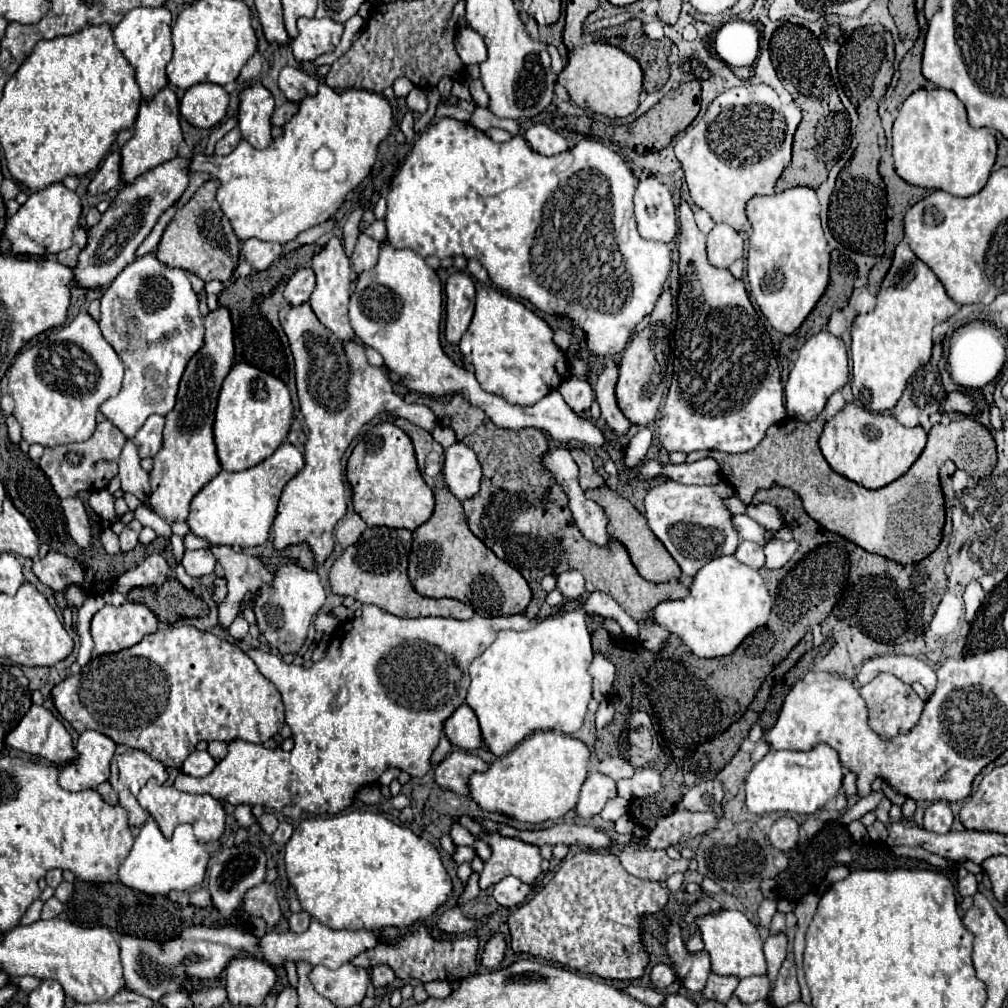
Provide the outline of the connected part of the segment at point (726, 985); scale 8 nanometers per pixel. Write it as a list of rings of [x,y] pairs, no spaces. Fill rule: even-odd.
[[[709,974],[707,986],[703,988],[703,998],[705,1000],[717,1000],[717,1002],[727,1002],[733,996],[733,990],[737,988],[739,978],[733,976],[719,976],[719,974]]]

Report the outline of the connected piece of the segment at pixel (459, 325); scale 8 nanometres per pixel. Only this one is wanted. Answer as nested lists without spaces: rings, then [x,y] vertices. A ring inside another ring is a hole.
[[[455,272],[447,278],[447,320],[445,320],[445,340],[457,344],[465,334],[475,308],[475,282],[467,272]]]

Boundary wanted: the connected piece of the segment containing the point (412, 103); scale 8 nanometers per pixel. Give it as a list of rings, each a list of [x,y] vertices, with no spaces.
[[[413,88],[413,90],[409,92],[409,96],[407,96],[407,106],[409,106],[413,112],[423,114],[423,112],[427,110],[427,98],[425,98],[423,90]]]

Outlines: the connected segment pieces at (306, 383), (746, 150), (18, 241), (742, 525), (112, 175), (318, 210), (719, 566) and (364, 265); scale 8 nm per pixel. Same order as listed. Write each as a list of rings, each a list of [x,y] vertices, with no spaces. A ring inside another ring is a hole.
[[[309,304],[281,308],[279,316],[291,344],[297,394],[309,436],[305,444],[305,468],[287,482],[279,500],[273,524],[275,548],[283,550],[289,544],[307,542],[317,564],[321,564],[333,550],[333,528],[347,512],[341,456],[359,434],[361,426],[371,422],[377,414],[389,412],[431,432],[437,426],[437,418],[427,406],[407,404],[397,396],[385,370],[369,366],[363,346],[357,342],[339,342],[335,334],[317,320]]]
[[[763,34],[755,74],[751,80],[743,82],[739,79],[739,88],[731,86],[727,92],[719,94],[707,111],[700,113],[689,128],[679,134],[675,144],[675,156],[683,164],[693,202],[707,210],[715,222],[725,222],[737,232],[751,230],[745,216],[747,200],[757,194],[773,194],[775,182],[791,162],[793,134],[801,122],[801,110],[793,97],[787,102],[773,90],[773,86],[781,86],[781,80],[773,68],[769,42]]]
[[[51,184],[45,190],[33,192],[27,198],[27,202],[7,220],[3,238],[11,242],[9,254],[47,256],[71,248],[73,230],[79,224],[79,216],[81,216],[81,200],[73,190],[65,188],[63,184]]]
[[[733,514],[733,526],[739,534],[739,540],[749,540],[749,542],[755,542],[759,546],[765,546],[765,534],[767,534],[767,528],[761,526],[759,522],[751,520],[747,514]]]
[[[111,152],[105,162],[101,164],[101,168],[97,170],[97,174],[93,176],[91,184],[89,184],[89,194],[105,194],[111,188],[119,188],[123,182],[121,178],[121,154],[119,152]]]
[[[321,82],[317,94],[305,98],[299,104],[299,112],[283,126],[283,136],[275,138],[269,148],[255,150],[253,146],[249,146],[249,142],[241,140],[241,144],[227,156],[205,156],[201,152],[195,152],[189,160],[189,170],[209,172],[221,182],[221,188],[217,188],[217,202],[221,204],[223,214],[229,218],[233,232],[241,242],[257,238],[285,244],[295,240],[303,230],[325,222],[337,212],[347,192],[353,190],[369,174],[371,166],[375,164],[377,146],[389,134],[391,124],[391,106],[383,96],[377,96],[369,90],[337,92]],[[321,146],[327,146],[335,154],[335,164],[331,166],[331,170],[325,172],[313,168],[313,154]]]
[[[719,556],[711,562],[707,562],[693,580],[691,594],[681,600],[665,600],[657,604],[647,620],[641,620],[639,624],[659,624],[665,626],[671,634],[679,636],[681,642],[699,658],[715,658],[715,656],[727,656],[731,654],[743,640],[749,636],[755,628],[763,626],[769,620],[769,614],[774,604],[774,598],[769,596],[767,586],[757,570],[749,568],[747,564],[739,562],[735,556]]]
[[[359,234],[357,246],[351,254],[351,266],[353,266],[355,274],[371,270],[377,264],[377,256],[379,256],[379,244],[373,238]]]

